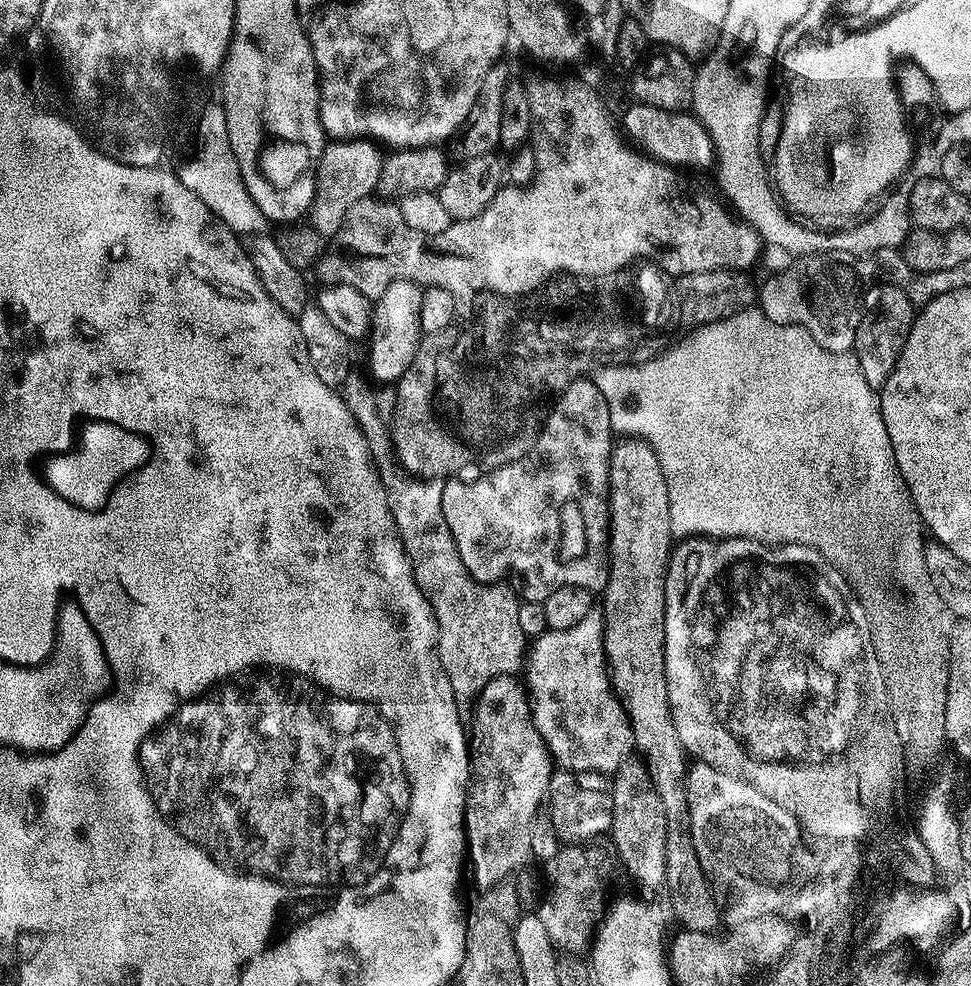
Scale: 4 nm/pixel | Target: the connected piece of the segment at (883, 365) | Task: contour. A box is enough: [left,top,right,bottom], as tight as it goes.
[854,282,914,390]

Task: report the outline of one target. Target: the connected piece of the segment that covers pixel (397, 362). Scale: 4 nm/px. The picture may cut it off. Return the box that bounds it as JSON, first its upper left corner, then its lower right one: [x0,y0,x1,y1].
[368,280,424,382]

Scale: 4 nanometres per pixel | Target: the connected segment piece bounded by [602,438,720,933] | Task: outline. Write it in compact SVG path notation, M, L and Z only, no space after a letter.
M624 438L619 441L612 449L612 465L608 467L608 491L610 493L610 528L611 535L608 538L608 581L602 593L602 611L604 613L604 659L608 665L610 679L612 682L612 690L616 693L620 703L625 706L625 712L628 715L628 720L632 726L632 738L635 747L644 752L643 757L648 766L648 772L651 774L651 780L654 782L655 790L658 792L659 798L662 799L662 804L666 811L667 840L666 840L666 866L667 874L665 876L666 888L670 890L670 898L668 905L673 917L681 923L680 926L685 931L698 933L715 933L720 922L720 912L711 896L712 890L709 885L707 876L701 868L700 859L697 856L697 851L694 850L691 831L686 827L689 822L689 798L687 787L687 769L688 762L685 762L686 753L681 746L678 738L677 727L674 726L672 718L672 707L669 706L668 687L666 686L666 670L664 669L664 575L668 573L668 561L670 553L674 547L674 537L671 533L670 526L670 498L668 497L668 487L666 486L666 477L662 466L658 462L658 454L654 454L654 450L646 441L639 438Z

